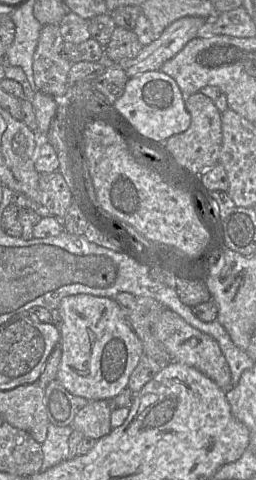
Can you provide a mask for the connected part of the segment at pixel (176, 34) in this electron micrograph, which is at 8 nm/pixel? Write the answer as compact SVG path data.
M185 16L177 19L150 44L143 46L136 57L122 59L118 63L128 78L146 71L160 70L190 40L203 35L206 22L202 17Z

